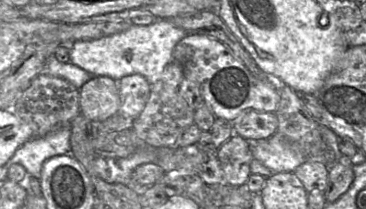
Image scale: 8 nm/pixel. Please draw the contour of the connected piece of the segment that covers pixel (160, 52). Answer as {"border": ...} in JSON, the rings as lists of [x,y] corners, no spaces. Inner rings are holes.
{"border":[[[157,19],[150,25],[132,25],[121,33],[73,42],[70,44],[70,63],[94,77],[108,76],[119,81],[127,75],[141,74],[151,85],[159,85],[165,67],[173,60],[174,47],[187,34],[167,19]]]}

